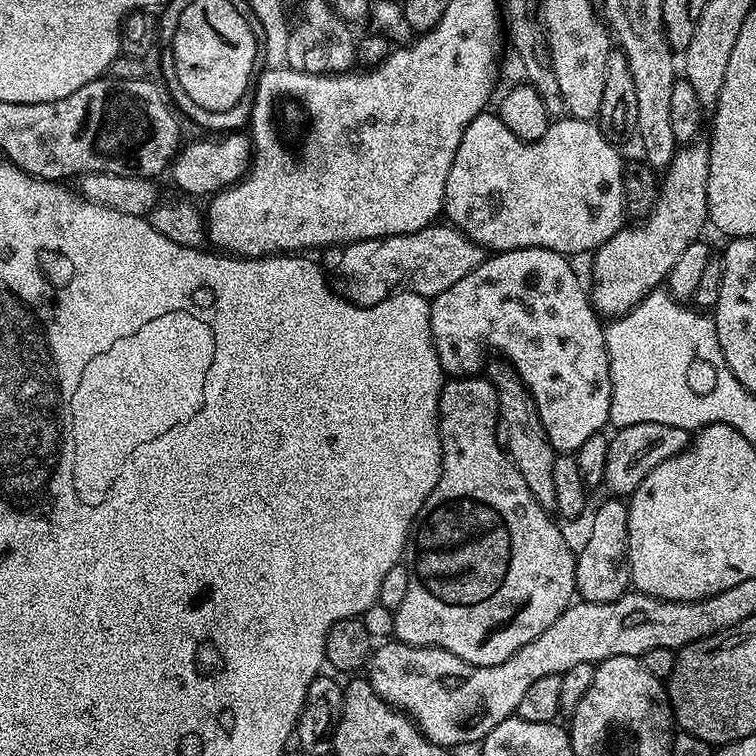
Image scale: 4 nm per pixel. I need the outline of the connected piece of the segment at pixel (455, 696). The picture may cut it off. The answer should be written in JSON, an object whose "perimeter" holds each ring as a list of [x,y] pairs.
{"perimeter":[[[573,602],[568,609],[538,638],[526,642],[506,662],[498,662],[494,666],[474,666],[458,654],[450,654],[450,650],[441,648],[423,648],[413,644],[401,644],[391,642],[375,649],[368,658],[366,673],[368,672],[368,684],[373,688],[379,699],[385,700],[393,709],[405,712],[411,723],[423,732],[427,740],[433,744],[439,744],[445,750],[451,750],[455,744],[472,744],[482,742],[498,726],[498,722],[509,720],[511,716],[517,715],[522,694],[538,682],[538,678],[547,676],[560,676],[572,666],[590,663],[597,665],[601,660],[609,660],[615,656],[622,656],[622,644],[618,644],[618,628],[602,628],[602,606],[600,604],[586,604]]]}

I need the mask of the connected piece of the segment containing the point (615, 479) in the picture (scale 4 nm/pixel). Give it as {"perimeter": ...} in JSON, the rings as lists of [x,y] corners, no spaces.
{"perimeter":[[[638,422],[634,426],[615,429],[611,433],[606,454],[606,470],[604,484],[609,493],[620,498],[631,497],[633,490],[654,470],[654,466],[662,466],[670,458],[674,458],[690,443],[690,432],[687,428],[666,426],[662,422]]]}

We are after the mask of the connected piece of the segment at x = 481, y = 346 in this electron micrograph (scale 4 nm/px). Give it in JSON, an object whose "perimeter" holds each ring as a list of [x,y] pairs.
{"perimeter":[[[519,248],[489,255],[454,286],[433,297],[428,309],[430,334],[438,362],[445,373],[452,378],[477,375],[485,359],[484,351],[493,348],[496,351],[493,353],[511,363],[534,402],[541,408],[544,429],[557,453],[576,453],[586,438],[609,423],[612,383],[605,325],[592,306],[585,283],[571,269],[569,257],[545,248]]]}

